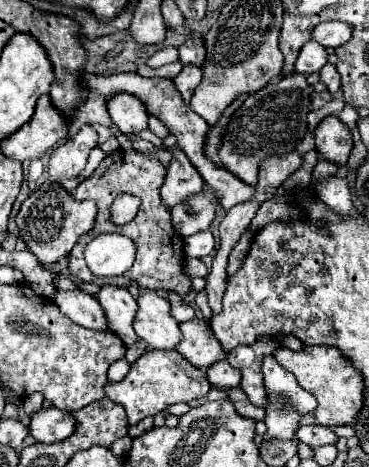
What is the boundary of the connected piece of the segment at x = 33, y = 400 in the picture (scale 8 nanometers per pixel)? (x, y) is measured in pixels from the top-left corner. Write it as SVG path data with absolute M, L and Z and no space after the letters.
M30 394L30 396L26 396L24 402L22 402L22 404L24 404L24 412L32 418L32 416L42 408L42 400L44 400L44 398L42 398L40 394Z

